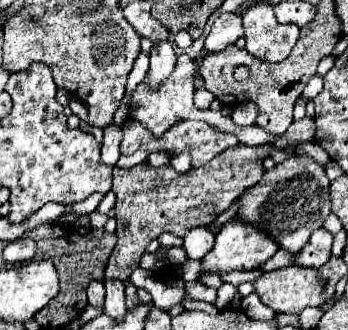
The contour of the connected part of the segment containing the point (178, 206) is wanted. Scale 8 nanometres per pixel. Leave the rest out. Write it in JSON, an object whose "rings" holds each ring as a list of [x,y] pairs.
{"rings":[[[235,145],[225,149],[219,157],[211,159],[207,165],[187,171],[179,175],[171,165],[153,167],[149,163],[135,165],[133,169],[113,169],[113,193],[117,195],[115,217],[117,217],[117,245],[109,257],[109,265],[105,271],[105,279],[121,279],[125,281],[141,261],[145,247],[149,241],[157,239],[161,231],[183,237],[193,227],[207,227],[213,219],[223,213],[233,199],[237,199],[249,185],[259,181],[259,165],[261,157],[275,157],[277,163],[287,159],[291,153],[273,149],[273,145],[247,147]]]}

